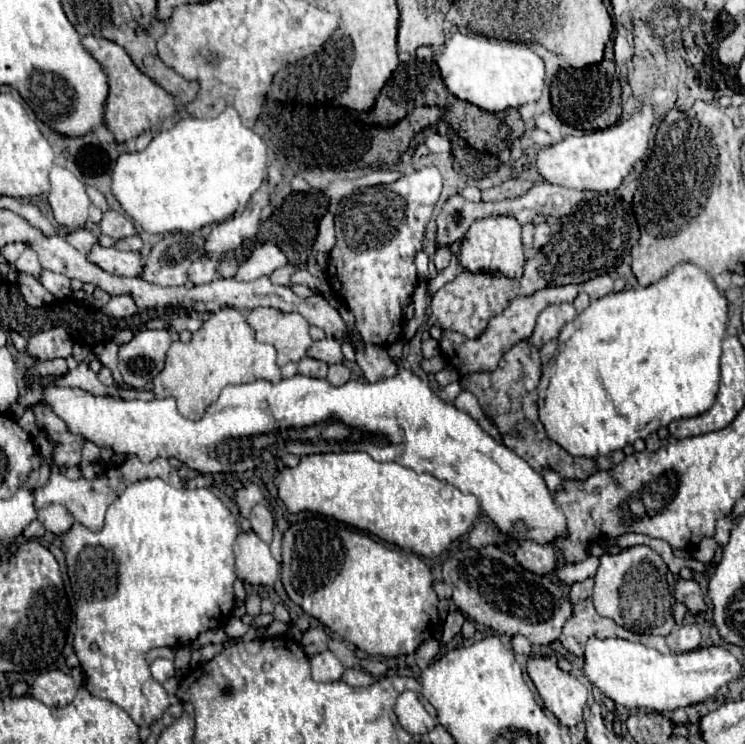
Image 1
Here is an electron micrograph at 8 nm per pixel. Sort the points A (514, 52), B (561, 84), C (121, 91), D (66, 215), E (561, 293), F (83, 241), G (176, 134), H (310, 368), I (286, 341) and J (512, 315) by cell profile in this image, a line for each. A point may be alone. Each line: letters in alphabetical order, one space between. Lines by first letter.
A
B
C
D
E J
F
G
H
I

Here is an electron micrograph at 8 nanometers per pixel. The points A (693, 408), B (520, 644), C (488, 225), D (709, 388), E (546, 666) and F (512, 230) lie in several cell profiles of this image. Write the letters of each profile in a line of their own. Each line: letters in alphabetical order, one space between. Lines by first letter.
A D
B
C F
E

